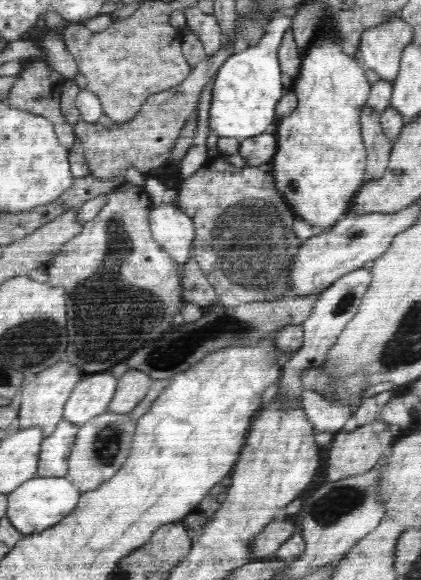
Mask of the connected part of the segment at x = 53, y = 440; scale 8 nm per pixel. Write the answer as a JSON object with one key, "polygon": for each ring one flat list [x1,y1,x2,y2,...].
{"polygon":[[63,418,52,434,43,438,36,476,67,476,68,457,79,431,78,424,72,424]]}

